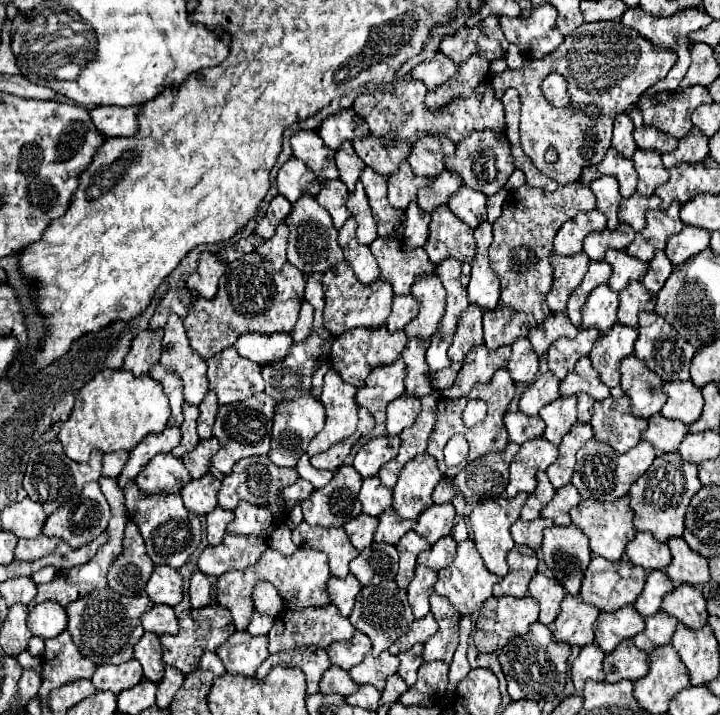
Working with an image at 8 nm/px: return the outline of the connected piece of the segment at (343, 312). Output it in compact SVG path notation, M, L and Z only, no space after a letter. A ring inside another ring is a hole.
M342 261L322 273L322 285L324 285L324 299L326 299L324 327L334 337L344 331L350 331L354 327L380 327L386 323L390 305L394 299L392 285L388 285L386 281L378 279L372 285L364 285L354 275L354 269L346 261Z

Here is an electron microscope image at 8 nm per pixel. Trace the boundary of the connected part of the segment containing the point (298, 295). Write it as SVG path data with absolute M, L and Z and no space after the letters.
M248 253L234 263L228 263L220 277L218 293L212 299L198 297L192 303L192 309L188 309L188 317L184 317L192 349L204 359L210 359L222 349L232 347L240 335L250 331L290 333L304 301L304 285L304 273L294 265L284 263L284 269L272 269L272 263L266 257L260 257L260 253Z

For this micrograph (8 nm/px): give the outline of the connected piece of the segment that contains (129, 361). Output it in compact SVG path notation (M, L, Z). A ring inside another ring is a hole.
M146 329L146 331L142 331L140 335L136 335L134 341L132 341L130 353L126 355L124 369L132 371L132 373L136 373L136 375L148 373L148 369L160 359L162 335L164 335L162 329L156 329L156 331Z

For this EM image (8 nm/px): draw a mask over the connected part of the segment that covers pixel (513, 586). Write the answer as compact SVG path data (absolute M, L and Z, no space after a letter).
M514 547L508 553L508 565L510 565L510 573L498 583L494 585L494 595L496 597L504 597L504 595L512 595L512 597L524 597L528 595L528 583L532 579L532 575L536 573L536 553L532 549L524 549L524 547Z

